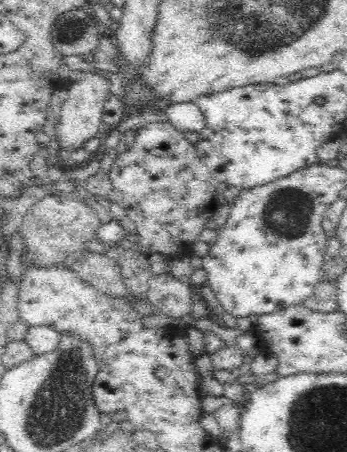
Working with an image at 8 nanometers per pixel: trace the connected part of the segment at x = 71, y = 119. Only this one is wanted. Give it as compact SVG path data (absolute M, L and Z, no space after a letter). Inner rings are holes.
M98 69L89 70L82 75L80 80L72 82L67 89L67 99L56 108L60 116L56 126L56 136L62 149L81 148L87 140L100 136L98 130L103 122L103 106L111 97L110 85L109 79Z

